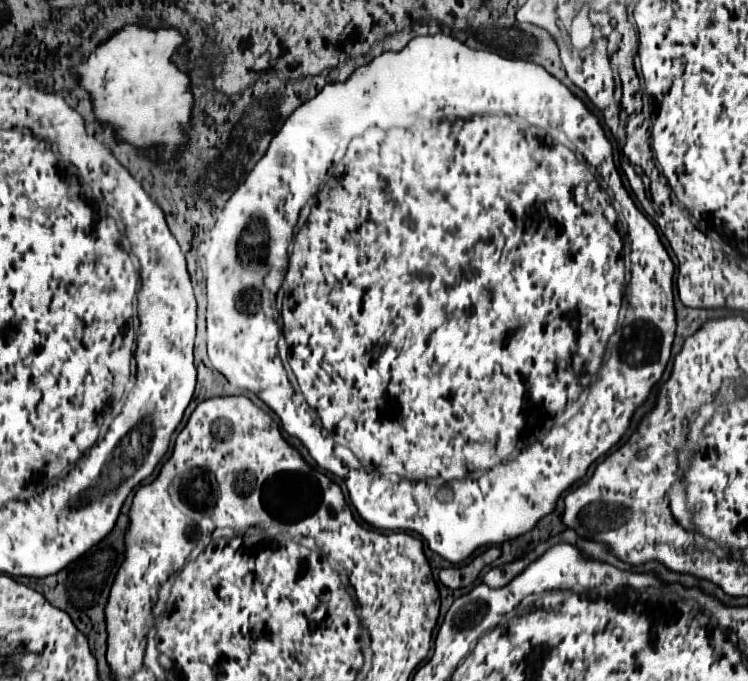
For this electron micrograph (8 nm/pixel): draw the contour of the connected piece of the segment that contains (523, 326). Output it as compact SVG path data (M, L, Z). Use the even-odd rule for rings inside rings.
M434 34L434 36L416 36L416 38L414 38L414 40L410 40L410 42L408 42L408 44L406 44L406 48L404 48L404 50L400 50L400 52L384 52L384 54L380 54L380 56L378 56L378 58L374 58L374 60L372 60L372 62L370 62L370 64L368 64L368 66L364 66L364 68L358 68L358 70L356 70L356 72L354 72L354 74L352 74L352 76L350 76L350 78L348 78L348 80L346 80L346 82L336 82L336 84L326 84L326 86L324 86L324 88L322 88L322 90L320 90L320 92L318 92L318 94L316 94L316 96L314 96L314 98L312 98L312 100L308 100L308 102L304 102L304 104L302 104L302 106L300 106L300 108L298 108L298 110L294 110L294 112L292 112L292 114L290 114L290 116L288 116L288 120L286 120L286 122L284 122L284 126L282 126L282 128L280 128L280 132L278 132L278 134L276 134L276 136L274 136L274 138L272 138L272 142L270 142L270 146L268 146L268 150L266 150L266 154L264 154L264 156L262 156L262 158L260 158L260 162L258 162L258 164L256 164L256 166L254 166L254 170L252 170L252 172L250 172L250 174L248 174L248 178L246 178L246 180L244 180L244 184L242 184L242 186L240 186L240 188L238 188L238 190L236 190L236 192L234 192L234 194L232 194L232 198L230 198L230 200L228 200L228 202L226 202L226 206L224 206L224 208L222 208L222 212L220 212L220 216L218 216L218 222L216 222L216 226L214 226L214 230L212 230L212 238L210 238L210 248L208 248L208 260L206 260L206 264L208 264L208 268L206 268L206 296L208 296L208 306L206 306L206 322L208 322L208 358L210 358L210 362L212 362L212 366L214 366L214 368L216 368L216 370L218 370L218 372L220 372L220 374L222 374L222 376L224 376L224 378L226 378L226 380L228 380L228 382L230 382L230 384L232 384L232 386L236 386L236 388L240 388L240 390L248 390L248 392L254 392L254 394L256 394L256 396L258 396L258 398L260 398L260 400L262 400L262 402L264 402L264 404L266 404L266 406L268 406L268 408L270 408L270 410L272 410L272 412L274 412L274 414L276 414L276 416L278 416L278 418L280 418L280 424L282 424L282 428L284 428L284 430L286 430L286 432L288 432L288 434L290 434L290 436L292 436L292 438L296 438L296 440L300 440L300 444L302 444L302 446L304 446L304 448L306 448L306 450L308 450L308 454L310 454L310 456L312 456L312 458L314 458L314 460L316 460L316 464L318 464L318 466L320 466L320 468L322 468L322 470L328 470L328 472L332 472L332 474L334 474L334 476L338 476L338 478L342 478L342 480L344 480L344 482L345 482L345 485L346 485L346 488L348 488L348 494L350 494L350 502L352 502L352 506L354 506L354 508L356 508L356 510L358 510L358 514L360 514L360 516L362 516L362 518L364 518L364 520L366 520L366 522L368 522L368 524L372 524L372 526L376 526L376 528L380 528L380 530L408 530L408 532L416 532L416 534L420 534L420 536L422 536L422 538L424 538L424 540L426 540L426 542L428 542L428 546L430 546L430 550L432 550L432 552L436 552L436 554L440 554L440 556L442 556L442 558L446 558L446 560L448 560L448 562L452 562L452 564L458 564L458 562L462 562L462 560L466 560L466 558L468 558L468 556L470 556L470 554L472 554L472 552L474 552L474 550L476 550L476 548L478 548L478 546L486 546L486 544L502 544L502 542L504 542L504 540L510 540L510 538L516 538L516 536L520 536L520 534L524 534L524 532L528 532L528 530L532 530L532 528L534 528L534 524L536 524L536 522L538 522L538 520L540 520L540 518L542 518L542 516L546 516L546 514L550 514L550 512L552 512L552 510L554 510L554 506L556 506L556 500L558 500L558 496L560 496L560 494L562 494L562 492L564 492L564 490L566 490L566 488L570 488L570 486L572 486L572 484L574 484L574 482L576 482L576 480L580 480L580 478L582 478L582 476L584 476L584 474L586 474L586 470L588 470L588 466L590 466L590 464L592 464L592 462L594 462L594 460L596 460L596 458L600 458L600 456L602 456L602 454L606 454L606 452L608 452L608 450L610 450L610 448L612 448L612 446L614 446L614 444L616 444L616 442L618 442L618 440L620 440L620 438L622 438L622 436L624 436L624 434L626 434L626 432L628 432L628 428L630 428L630 424L632 424L632 414L634 414L634 410L636 410L636 408L638 408L638 406L642 406L642 404L644 404L644 400L646 400L646 398L648 398L648 396L650 396L650 390L652 390L652 386L654 386L654 384L656 384L656 382L658 382L658 380L660 380L660 378L662 378L662 374L664 374L664 368L666 368L666 364L668 364L668 360L670 360L670 348L672 348L672 340L674 340L674 330L676 330L676 320L674 320L674 294L672 294L672 276L674 276L674 264L672 264L672 260L670 260L670 256L668 256L668 252L666 252L666 248L664 248L664 246L662 246L662 242L660 242L660 236L658 236L658 231L657 231L657 229L656 229L656 228L654 228L654 226L652 226L652 224L650 224L650 222L648 222L648 218L646 218L646 215L645 215L645 214L644 214L644 213L643 213L643 212L642 212L642 211L641 211L641 210L640 210L640 209L639 209L639 208L638 208L638 207L637 207L637 206L636 206L636 205L635 205L635 203L634 203L634 201L633 201L633 199L632 199L632 197L631 197L631 196L630 196L630 195L629 195L629 193L628 193L628 192L627 192L627 190L624 190L624 186L622 186L622 180L620 180L620 174L618 174L618 170L616 170L616 166L614 166L614 160L612 160L612 146L610 146L610 142L608 142L608 138L606 138L606 136L604 136L604 130L602 130L602 126L600 126L600 122L598 122L598 118L596 118L596 116L594 116L594 114L592 114L592 112L590 112L590 110L588 110L588 108L586 108L586 106L584 106L584 102L582 102L582 100L578 100L578 98L576 98L576 96L574 96L574 94L572 94L572 92L570 92L570 90L568 90L568 88L566 88L566 86L564 86L564 84L560 84L560 80L556 80L556 78L552 78L552 76L550 76L550 74L548 74L548 72L546 72L546 70L544 70L544 68L540 68L540 66L536 66L536 64L532 64L532 62L526 62L526 60L510 60L510 58L502 58L502 56L498 56L498 54L492 54L492 52L484 52L484 50L472 50L472 48L468 48L468 46L466 46L466 44L462 44L462 42L460 42L460 40L454 40L454 38L450 38L450 36L446 36L446 34ZM357 130L359 130L359 132L360 132L360 133L361 133L361 134L362 134L362 133L363 133L363 132L364 132L364 134L362 134L362 136L358 136L358 138L352 138L352 142L350 142L350 146L348 146L348 148L347 148L347 145L348 145L348 144L349 144L349 140L350 140L350 136L354 136L354 135L355 135L355 133L357 133ZM302 146L308 146L308 152L304 152L304 160L302 160ZM604 188L606 188L606 190L610 190L610 192L612 192L612 194L614 194L614 198L616 198L616 200L618 200L618 202L620 202L620 204L622 204L622 213L624 213L624 214L626 214L626 216L624 216L624 222L626 222L626 226L628 226L628 234L626 234L626 244L624 244L624 242L622 242L622 236L624 236L624 230L622 230L622 228L618 228L618 226L616 226L616 224L618 224L618 216L616 216L616 212L614 212L614 208L612 208L612 204L610 204L610 196L608 196L608 192L606 192L606 190L604 190ZM314 194L316 194L316 204L314 204L314 206L312 206L312 210L310 210L310 216L308 216L308 220L306 220L306 224L304 224L304 226L302 226L302 228L300 228L300 230L298 230L298 234L296 234L296 238L294 238L294 250L292 250L292 254L290 254L290 258L288 258L288 270L286 270L286 278L284 278L284 284L282 284L282 288L284 288L284 292L286 292L286 298L284 298L284 304L282 304L282 320L284 320L284 338L286 338L286 344L288 344L288 364L290 364L290 368L292 368L292 372L294 372L294 374L288 374L288 373L287 373L287 371L286 371L286 369L285 369L285 368L284 368L284 366L283 366L283 364L282 364L282 362L280 362L280 357L279 357L279 355L278 355L278 340L280 340L280 328L278 328L278 322L276 322L276 318L278 318L278 310L276 310L276 292L278 292L278 288L276 288L276 266L280 266L280 262L282 262L282 260L280 260L280 246L288 246L288 242L289 242L289 243L290 243L290 238L292 238L292 236L294 236L294 226L296 226L296 222L298 222L298 214L300 214L300 210L302 210L302 208L304 208L304 204L306 204L306 202L308 202L308 200L310 200L310 198L312 198L312 196L314 196ZM624 268L626 268L626 272L628 272L628 274L630 274L630 280L628 280L628 284L626 284L626 294L624 294ZM622 294L624 294L624 302L626 302L626 308L622 308L622 310L620 310L620 304L622 304ZM592 374L596 374L596 378L594 378L594 380L592 380L592 386L590 386L590 388L588 388L588 396L586 396L586 402L584 402L584 404L582 404L582 408L580 408L580 412L578 412L578 414L576 414L576 416L572 416L572 418L570 418L570 420L568 420L568 422L566 422L566 424L562 424L562 426L554 426L554 428L552 428L552 424L554 424L554 412L564 412L564 408L566 408L566 406L568 406L568 404L572 404L572 402L574 402L574 398L576 398L576 396L572 396L572 384L580 384L580 390L582 390L582 388L584 388L584 384L586 384L586 382L588 382L588 378L590 378L590 376L592 376ZM338 446L346 446L346 448L348 448L348 450L350 450L350 452L352 452L352 454L354 454L354 456L356 456L356 458L358 458L358 462L360 462L360 468L348 468L348 466L346 466L346 464L344 464L344 458L342 458L342 456L340 456L340 450L338 450ZM442 484L448 484L448 488L450 488L450 490L452 490L452 498L442 498L442 496L440 496L440 488L442 488Z

